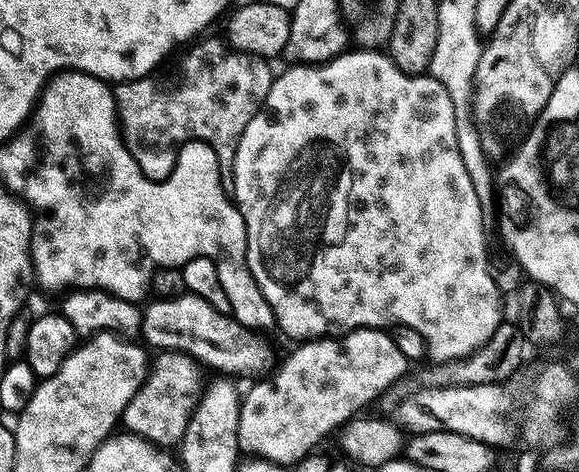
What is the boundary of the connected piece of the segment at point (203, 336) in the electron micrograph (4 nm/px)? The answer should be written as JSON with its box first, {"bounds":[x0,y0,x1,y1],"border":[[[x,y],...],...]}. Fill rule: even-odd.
{"bounds":[140,293,276,377],"border":[[[189,293],[175,299],[154,299],[147,302],[142,311],[140,335],[141,338],[147,339],[145,342],[151,348],[154,346],[154,349],[184,351],[205,368],[211,367],[212,370],[218,371],[214,373],[221,373],[226,377],[262,377],[276,363],[274,351],[263,332],[240,325],[234,320],[233,315],[217,311],[215,307],[208,305],[208,301],[204,301],[204,297],[196,297]]]}

